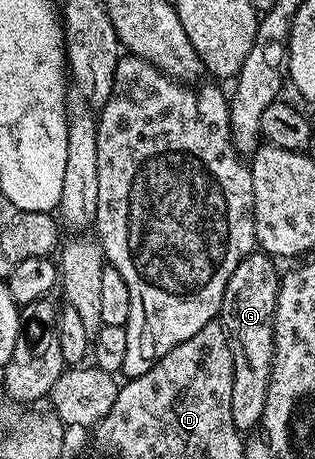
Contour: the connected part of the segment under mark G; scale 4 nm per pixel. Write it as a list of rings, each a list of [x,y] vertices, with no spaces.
[[[252,251],[245,259],[241,259],[241,263],[237,263],[237,271],[233,271],[233,275],[229,275],[229,283],[225,287],[225,299],[223,300],[221,310],[221,324],[224,331],[227,332],[227,342],[233,355],[233,403],[231,407],[233,409],[233,423],[235,424],[235,428],[240,431],[246,431],[246,429],[251,428],[254,430],[258,426],[259,420],[262,419],[263,412],[265,411],[265,399],[267,398],[269,383],[271,382],[271,364],[275,358],[275,300],[279,294],[279,283],[281,280],[280,270],[275,270],[274,264],[276,265],[276,262],[268,254],[262,251]]]

